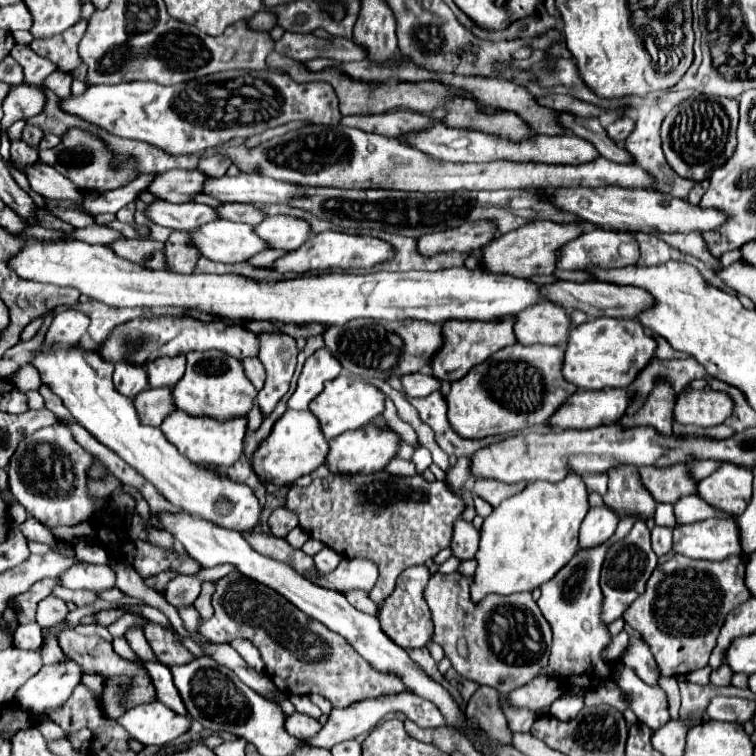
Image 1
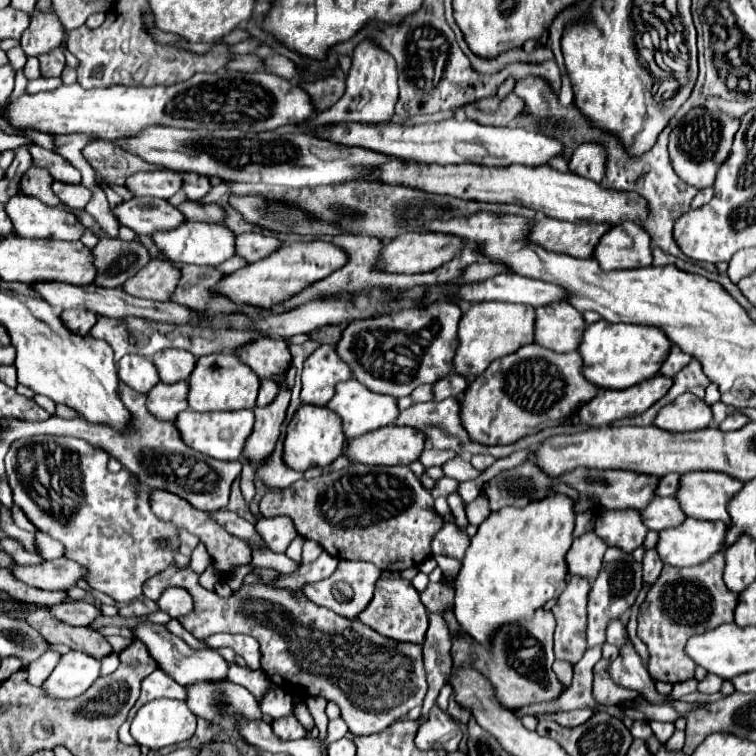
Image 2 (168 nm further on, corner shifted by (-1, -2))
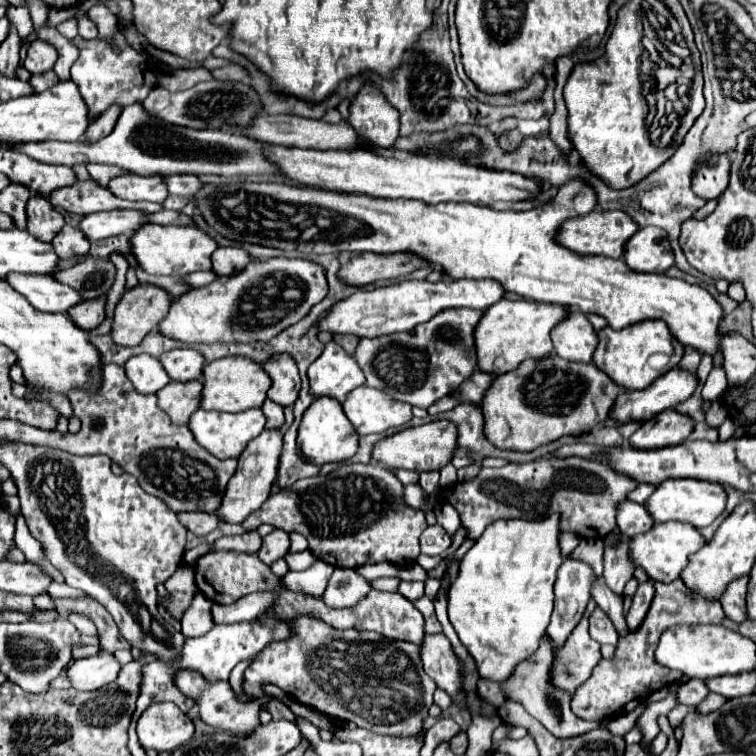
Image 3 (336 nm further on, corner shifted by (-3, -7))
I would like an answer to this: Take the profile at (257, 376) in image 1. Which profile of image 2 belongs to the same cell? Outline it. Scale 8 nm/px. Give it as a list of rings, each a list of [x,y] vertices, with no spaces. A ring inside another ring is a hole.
[[[261,379],[257,405],[259,405],[259,407],[263,407],[263,405],[271,403],[271,399],[277,395],[277,391],[279,391],[279,383],[277,383],[275,379]]]

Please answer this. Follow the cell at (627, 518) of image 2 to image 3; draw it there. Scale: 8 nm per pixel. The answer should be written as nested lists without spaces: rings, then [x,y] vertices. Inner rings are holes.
[[[621,536],[621,544],[617,548],[605,548],[603,578],[605,584],[619,596],[623,596],[625,584],[633,578],[633,564],[625,560],[625,540],[627,536]]]

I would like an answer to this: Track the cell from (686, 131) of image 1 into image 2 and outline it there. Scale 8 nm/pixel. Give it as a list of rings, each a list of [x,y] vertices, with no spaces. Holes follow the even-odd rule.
[[[707,107],[691,109],[685,117],[677,119],[673,125],[673,131],[669,133],[669,159],[675,173],[681,177],[681,181],[697,189],[713,185],[717,169],[731,153],[731,141],[737,129],[739,129],[737,117],[731,117],[723,111],[707,109]]]

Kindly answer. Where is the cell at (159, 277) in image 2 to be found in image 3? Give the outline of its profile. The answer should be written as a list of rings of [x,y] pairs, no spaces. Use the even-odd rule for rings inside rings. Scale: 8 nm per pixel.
[[[149,284],[125,292],[113,314],[113,342],[117,346],[141,344],[141,340],[165,318],[169,300],[165,290]]]

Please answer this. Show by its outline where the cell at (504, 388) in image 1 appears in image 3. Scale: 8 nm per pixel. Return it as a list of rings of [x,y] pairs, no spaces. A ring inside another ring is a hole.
[[[549,354],[541,360],[525,360],[517,370],[497,376],[493,388],[485,394],[481,402],[485,436],[497,448],[531,452],[561,436],[577,436],[605,422],[623,390],[625,388],[613,384],[593,362],[569,362],[557,354]]]

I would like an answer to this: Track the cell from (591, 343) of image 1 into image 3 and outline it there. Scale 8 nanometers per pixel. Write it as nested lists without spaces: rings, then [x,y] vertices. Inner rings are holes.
[[[643,320],[623,330],[613,330],[605,326],[599,332],[599,346],[593,354],[593,364],[627,390],[641,390],[653,384],[653,380],[663,376],[667,370],[675,368],[683,354],[685,346],[669,332],[669,326],[663,320]]]

